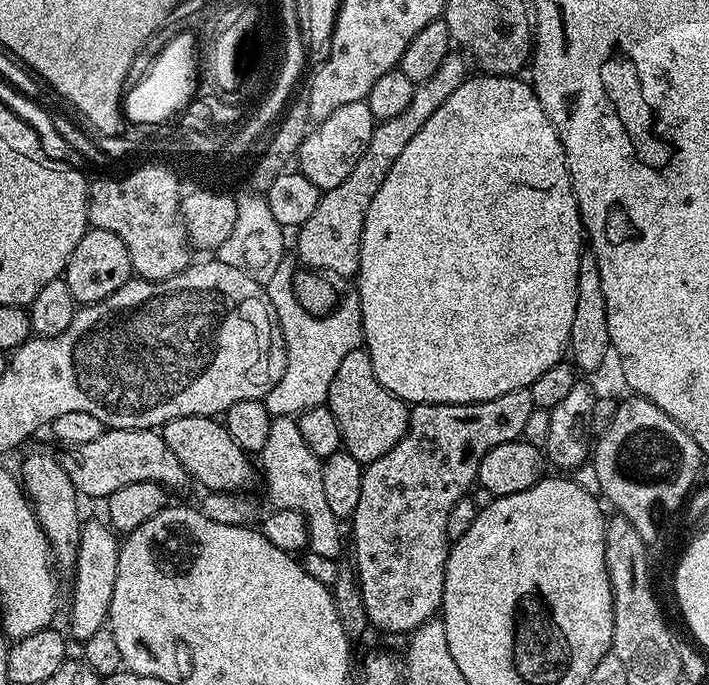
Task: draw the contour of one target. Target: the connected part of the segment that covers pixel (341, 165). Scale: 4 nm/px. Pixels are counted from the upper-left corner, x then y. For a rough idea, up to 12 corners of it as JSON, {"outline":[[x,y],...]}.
{"outline":[[346,102],[309,131],[299,172],[321,193],[350,178],[377,123]]}

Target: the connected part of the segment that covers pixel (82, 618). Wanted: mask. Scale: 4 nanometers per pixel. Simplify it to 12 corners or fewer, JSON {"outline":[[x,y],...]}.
{"outline":[[83,521],[71,573],[72,636],[107,625],[121,541]]}

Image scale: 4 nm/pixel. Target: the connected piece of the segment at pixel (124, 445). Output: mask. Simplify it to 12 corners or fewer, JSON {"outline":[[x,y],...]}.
{"outline":[[109,428],[59,457],[81,497],[190,477],[156,430]]}

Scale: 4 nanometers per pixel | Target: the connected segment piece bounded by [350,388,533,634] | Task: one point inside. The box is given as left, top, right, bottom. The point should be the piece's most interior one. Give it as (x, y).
(399, 541)

